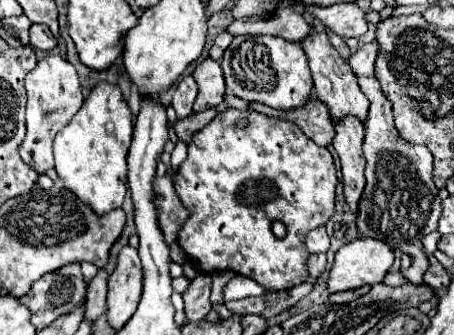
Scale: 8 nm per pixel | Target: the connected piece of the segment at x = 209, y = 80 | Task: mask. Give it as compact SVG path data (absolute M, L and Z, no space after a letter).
M206 57L194 71L194 79L200 87L198 99L194 103L192 111L204 111L210 109L214 105L218 105L224 99L224 75L222 75L222 67L220 61Z

